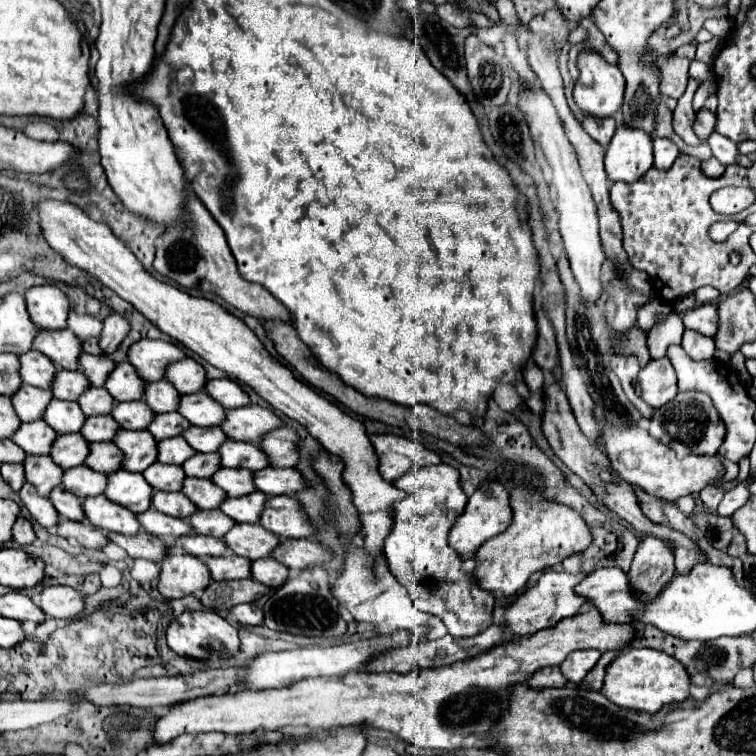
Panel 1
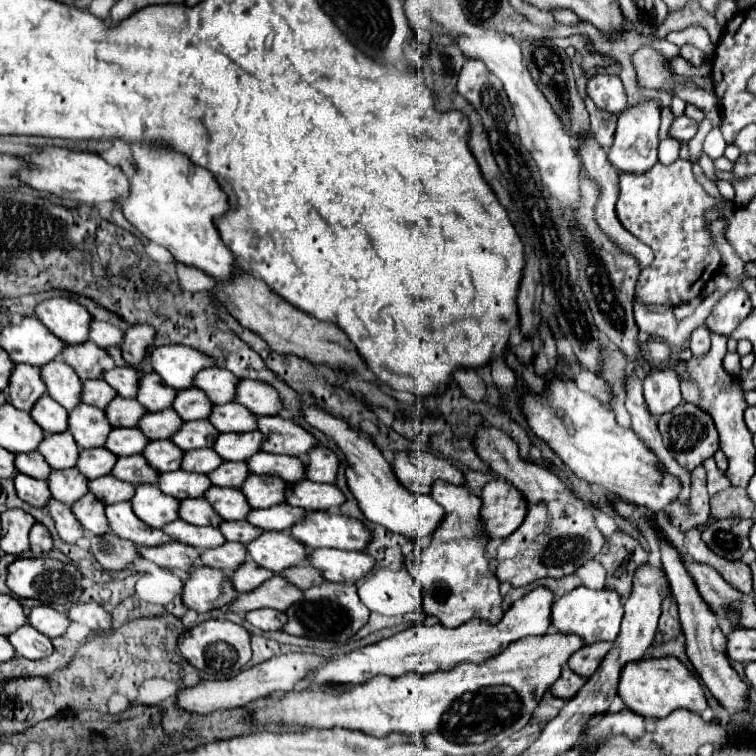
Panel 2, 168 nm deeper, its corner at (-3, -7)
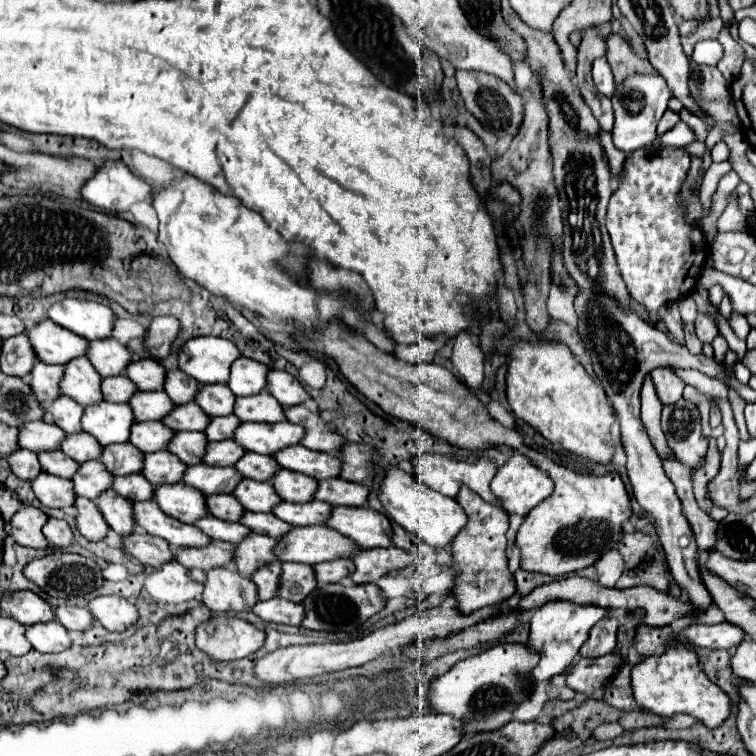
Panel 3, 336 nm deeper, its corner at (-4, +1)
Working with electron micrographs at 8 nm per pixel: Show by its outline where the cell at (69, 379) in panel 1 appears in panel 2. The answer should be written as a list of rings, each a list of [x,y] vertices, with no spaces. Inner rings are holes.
[[[86,380],[84,382],[82,402],[86,402],[86,404],[98,406],[98,408],[106,408],[114,396],[116,396],[116,392],[104,380]]]

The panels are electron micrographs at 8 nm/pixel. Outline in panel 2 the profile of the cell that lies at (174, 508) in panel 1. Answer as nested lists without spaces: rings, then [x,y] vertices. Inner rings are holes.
[[[186,498],[180,502],[180,518],[196,526],[218,526],[222,516],[214,512],[206,498]]]

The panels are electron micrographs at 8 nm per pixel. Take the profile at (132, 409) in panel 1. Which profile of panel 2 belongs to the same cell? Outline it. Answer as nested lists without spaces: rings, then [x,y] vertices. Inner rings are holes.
[[[168,408],[146,414],[138,426],[150,440],[160,440],[160,438],[172,438],[172,432],[176,432],[180,424],[184,424],[184,420],[174,412],[174,408]]]

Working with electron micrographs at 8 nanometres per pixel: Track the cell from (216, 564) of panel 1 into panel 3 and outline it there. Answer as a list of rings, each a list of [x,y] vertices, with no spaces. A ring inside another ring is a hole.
[[[273,560],[259,570],[253,572],[251,580],[257,586],[257,598],[259,600],[269,600],[277,594],[277,584],[279,584],[279,574],[281,574],[281,562]]]

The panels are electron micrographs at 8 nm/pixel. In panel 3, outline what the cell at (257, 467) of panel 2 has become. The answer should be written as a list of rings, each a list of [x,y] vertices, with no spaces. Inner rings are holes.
[[[301,444],[283,448],[281,452],[275,452],[273,458],[281,468],[315,476],[315,480],[333,478],[339,472],[339,462],[337,462],[339,458],[335,454],[321,454],[321,452],[303,448]]]

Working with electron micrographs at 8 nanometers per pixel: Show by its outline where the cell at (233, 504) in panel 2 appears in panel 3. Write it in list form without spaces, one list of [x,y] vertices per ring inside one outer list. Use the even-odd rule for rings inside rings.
[[[241,480],[231,494],[251,512],[271,512],[271,508],[281,502],[271,484],[257,480]]]

